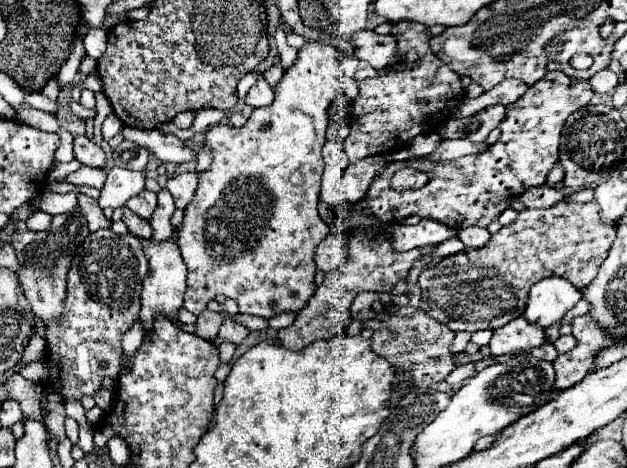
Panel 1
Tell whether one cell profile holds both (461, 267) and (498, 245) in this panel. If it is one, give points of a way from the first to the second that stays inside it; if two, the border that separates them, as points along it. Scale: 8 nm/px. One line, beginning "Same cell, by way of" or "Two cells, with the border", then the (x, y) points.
Same cell, by way of (463, 267)

